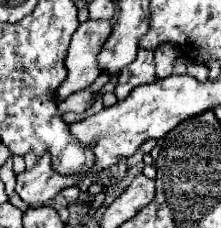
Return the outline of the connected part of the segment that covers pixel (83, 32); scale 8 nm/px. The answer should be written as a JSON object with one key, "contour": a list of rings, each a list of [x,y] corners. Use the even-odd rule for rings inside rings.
{"contour":[[[86,20],[84,24],[80,24],[80,28],[72,36],[64,60],[68,68],[68,78],[56,88],[54,100],[66,100],[72,92],[88,88],[100,76],[102,70],[96,62],[96,54],[100,52],[110,32],[110,20]]]}

